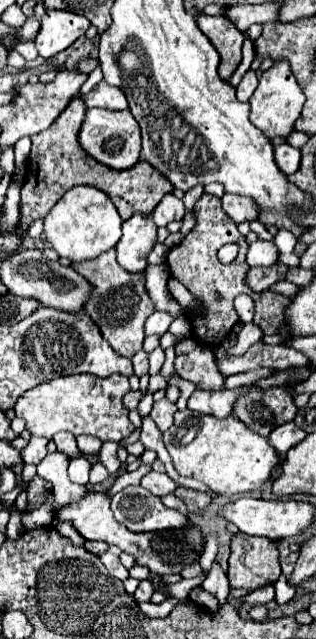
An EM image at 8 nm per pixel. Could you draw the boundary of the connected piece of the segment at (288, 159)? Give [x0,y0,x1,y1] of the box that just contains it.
[274,143,300,175]

